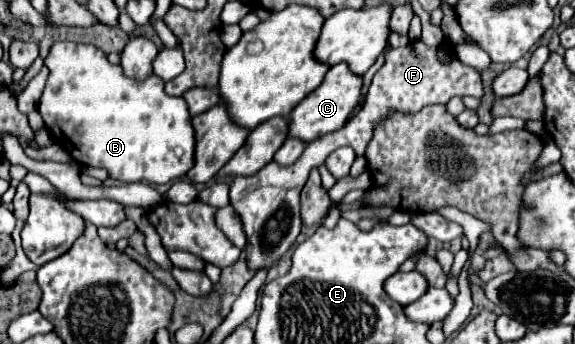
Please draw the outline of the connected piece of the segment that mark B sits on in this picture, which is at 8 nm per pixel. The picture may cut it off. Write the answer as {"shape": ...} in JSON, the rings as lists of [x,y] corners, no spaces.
{"shape":[[[70,40],[54,42],[44,64],[50,68],[50,76],[42,92],[38,112],[54,136],[52,140],[68,150],[76,162],[84,166],[106,168],[108,176],[120,182],[146,180],[150,184],[166,184],[184,176],[192,168],[194,128],[186,102],[184,98],[168,96],[160,76],[150,74],[144,78],[144,82],[136,82],[136,78],[128,78],[122,72],[120,64],[108,62],[100,48],[92,44],[76,44]]]}

